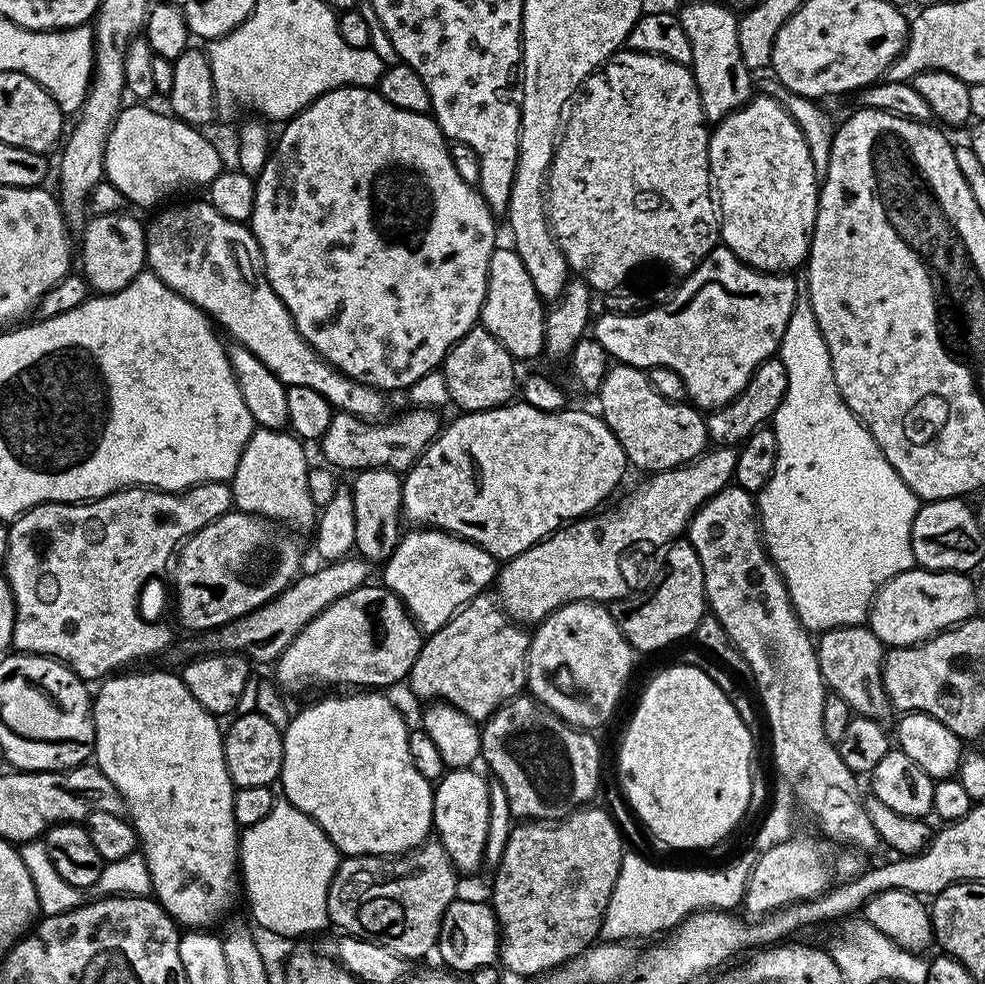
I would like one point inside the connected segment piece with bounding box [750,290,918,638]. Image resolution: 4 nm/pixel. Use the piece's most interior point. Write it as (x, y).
(835, 519)

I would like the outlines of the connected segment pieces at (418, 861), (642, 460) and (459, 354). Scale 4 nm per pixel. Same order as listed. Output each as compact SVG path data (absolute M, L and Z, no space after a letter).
M425 850L419 856L406 856L403 858L385 858L382 860L354 860L345 859L341 863L338 874L334 878L334 886L330 886L330 902L328 903L328 914L331 923L337 924L346 935L356 944L368 944L372 948L378 948L382 952L389 952L392 956L397 956L403 960L423 961L424 956L433 955L436 948L436 935L438 934L438 926L440 925L440 915L442 910L448 905L449 900L453 899L454 880L450 875L449 864L443 855L439 856L436 852Z
M617 371L607 381L602 416L618 438L625 461L645 474L653 474L686 465L701 456L710 442L705 417L683 401L658 398L639 371L624 371L628 372Z
M478 326L458 342L447 361L446 377L451 399L456 399L468 414L511 408L521 399L517 361L501 340L483 326Z

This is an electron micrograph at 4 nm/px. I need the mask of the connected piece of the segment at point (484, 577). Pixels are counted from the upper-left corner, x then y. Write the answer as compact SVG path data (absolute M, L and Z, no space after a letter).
M440 530L444 532L408 532L405 531L396 543L388 566L387 579L414 605L415 611L425 621L439 622L452 615L465 600L475 597L480 587L487 585L492 579L498 560L488 548L483 548L471 536L461 535L455 530Z

